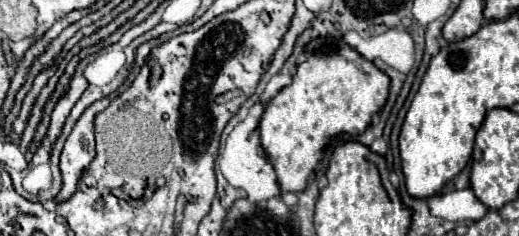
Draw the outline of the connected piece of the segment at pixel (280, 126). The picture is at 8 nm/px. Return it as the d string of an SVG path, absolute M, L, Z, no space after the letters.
M318 36L304 48L306 60L298 64L292 84L282 88L260 120L260 142L266 150L282 192L306 188L326 144L338 134L360 134L388 100L390 78L374 62L358 56L342 38Z

